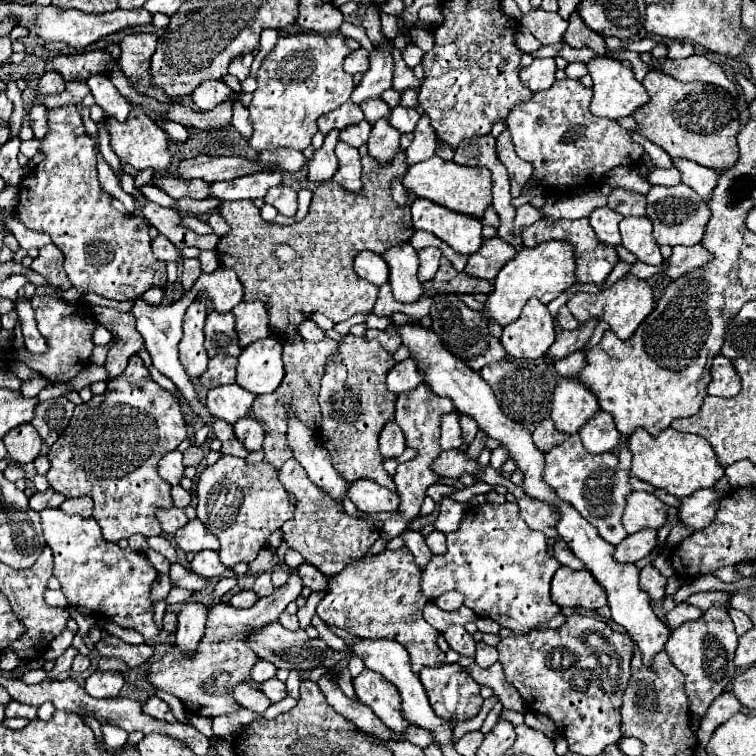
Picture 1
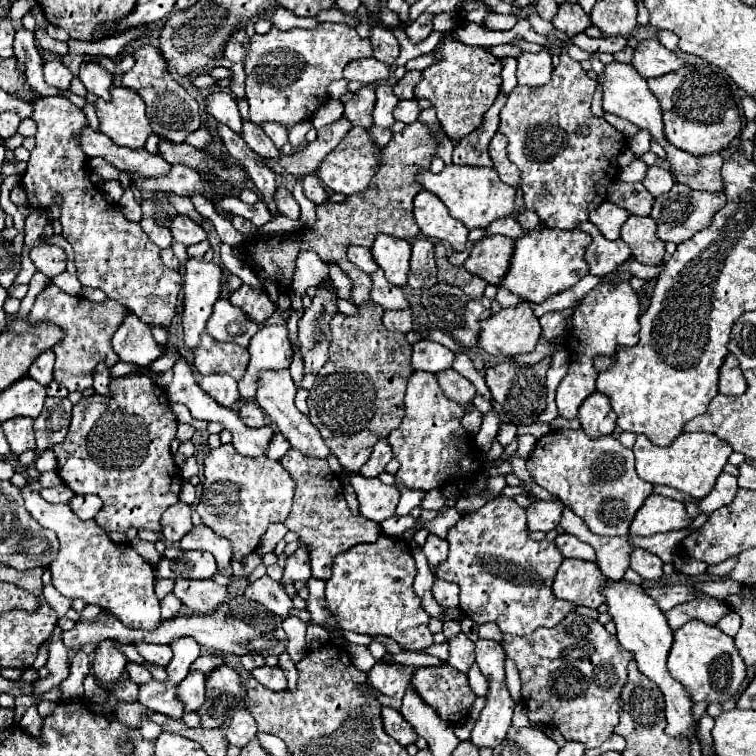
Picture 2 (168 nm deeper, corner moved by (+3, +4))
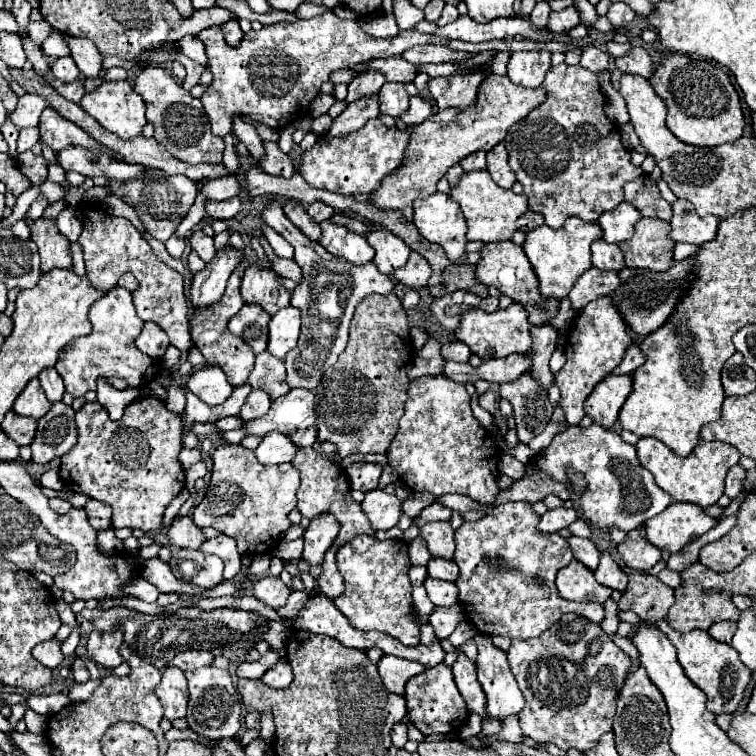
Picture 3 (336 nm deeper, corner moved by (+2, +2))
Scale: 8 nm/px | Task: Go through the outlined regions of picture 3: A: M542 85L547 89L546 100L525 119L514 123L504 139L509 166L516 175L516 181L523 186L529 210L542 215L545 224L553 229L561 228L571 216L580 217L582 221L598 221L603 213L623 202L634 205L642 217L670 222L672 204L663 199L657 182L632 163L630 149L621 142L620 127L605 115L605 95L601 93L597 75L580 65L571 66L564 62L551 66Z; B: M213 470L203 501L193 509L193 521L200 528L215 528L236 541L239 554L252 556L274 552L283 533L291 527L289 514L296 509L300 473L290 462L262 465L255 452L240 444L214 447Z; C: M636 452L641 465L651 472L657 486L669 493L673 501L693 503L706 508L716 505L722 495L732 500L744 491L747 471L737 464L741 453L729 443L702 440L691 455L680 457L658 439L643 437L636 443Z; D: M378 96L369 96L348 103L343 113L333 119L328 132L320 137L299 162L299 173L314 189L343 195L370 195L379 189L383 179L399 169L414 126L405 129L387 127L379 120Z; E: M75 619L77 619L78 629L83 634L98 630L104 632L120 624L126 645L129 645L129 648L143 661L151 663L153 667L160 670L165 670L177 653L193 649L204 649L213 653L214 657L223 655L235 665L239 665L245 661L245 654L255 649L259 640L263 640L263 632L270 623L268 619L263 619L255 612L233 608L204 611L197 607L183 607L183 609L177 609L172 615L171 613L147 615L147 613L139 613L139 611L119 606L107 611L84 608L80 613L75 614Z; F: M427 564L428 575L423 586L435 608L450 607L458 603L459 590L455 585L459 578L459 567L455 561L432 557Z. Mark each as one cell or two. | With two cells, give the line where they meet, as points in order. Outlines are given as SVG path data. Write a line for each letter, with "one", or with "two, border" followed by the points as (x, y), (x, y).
A: two, border (644, 174), (629, 180), (623, 186), (624, 201)
B: one
C: two, border (736, 464), (725, 475), (724, 494)
D: two, border (377, 118), (370, 118), (359, 128), (342, 136), (333, 136), (327, 139), (323, 137)
E: one
F: two, border (428, 574), (441, 579), (454, 584)

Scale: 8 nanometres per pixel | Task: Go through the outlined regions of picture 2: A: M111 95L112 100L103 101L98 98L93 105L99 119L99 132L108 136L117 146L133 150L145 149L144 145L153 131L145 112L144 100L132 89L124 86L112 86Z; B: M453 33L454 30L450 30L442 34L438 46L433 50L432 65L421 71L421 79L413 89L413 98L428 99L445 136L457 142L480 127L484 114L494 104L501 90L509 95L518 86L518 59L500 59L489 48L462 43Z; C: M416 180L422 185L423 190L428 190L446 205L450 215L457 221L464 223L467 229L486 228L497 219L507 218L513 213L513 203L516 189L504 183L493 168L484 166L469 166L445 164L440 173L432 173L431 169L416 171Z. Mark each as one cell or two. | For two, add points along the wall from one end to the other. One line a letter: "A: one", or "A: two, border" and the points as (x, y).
A: one
B: two, border (502, 59), (501, 74), (501, 89)
C: one

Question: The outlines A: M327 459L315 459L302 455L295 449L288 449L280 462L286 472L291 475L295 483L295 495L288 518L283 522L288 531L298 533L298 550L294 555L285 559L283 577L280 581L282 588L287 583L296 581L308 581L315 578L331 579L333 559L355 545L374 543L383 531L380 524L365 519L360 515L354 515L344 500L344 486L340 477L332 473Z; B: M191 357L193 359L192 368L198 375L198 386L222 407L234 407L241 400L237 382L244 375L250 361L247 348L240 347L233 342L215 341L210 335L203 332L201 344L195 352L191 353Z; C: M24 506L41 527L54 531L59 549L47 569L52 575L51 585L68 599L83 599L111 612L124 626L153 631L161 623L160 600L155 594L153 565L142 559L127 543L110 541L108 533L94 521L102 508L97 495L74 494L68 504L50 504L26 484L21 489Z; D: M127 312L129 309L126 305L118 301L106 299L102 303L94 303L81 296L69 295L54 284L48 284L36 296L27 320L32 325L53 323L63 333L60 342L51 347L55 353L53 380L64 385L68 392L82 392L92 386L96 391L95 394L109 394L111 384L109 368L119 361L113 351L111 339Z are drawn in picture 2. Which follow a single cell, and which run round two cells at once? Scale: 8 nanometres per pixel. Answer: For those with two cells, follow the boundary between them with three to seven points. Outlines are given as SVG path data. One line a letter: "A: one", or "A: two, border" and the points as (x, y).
A: two, border (299, 544), (306, 549), (312, 577)
B: two, border (198, 376), (227, 374), (237, 381)
C: two, border (68, 504), (70, 509), (79, 518), (93, 519)
D: two, border (109, 367), (104, 361), (99, 362), (92, 371), (91, 385)

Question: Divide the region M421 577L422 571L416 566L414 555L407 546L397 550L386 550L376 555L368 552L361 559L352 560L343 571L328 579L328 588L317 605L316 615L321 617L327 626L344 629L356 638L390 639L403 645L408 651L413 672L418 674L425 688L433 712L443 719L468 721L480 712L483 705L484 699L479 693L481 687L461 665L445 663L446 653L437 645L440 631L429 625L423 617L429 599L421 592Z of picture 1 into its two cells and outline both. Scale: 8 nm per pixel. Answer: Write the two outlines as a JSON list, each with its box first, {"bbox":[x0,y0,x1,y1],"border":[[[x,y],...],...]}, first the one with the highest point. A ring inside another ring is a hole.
[{"bbox":[316,546,446,674],"border":[[[407,546],[376,555],[368,552],[328,579],[328,588],[317,605],[316,615],[327,626],[344,629],[356,638],[390,639],[400,643],[407,649],[411,668],[416,674],[423,668],[439,667],[445,664],[446,653],[437,645],[440,631],[423,617],[429,599],[421,592],[421,577],[422,571]]]},{"bbox":[418,663,484,722],"border":[[[445,663],[439,667],[423,668],[418,677],[425,688],[431,708],[438,717],[463,722],[473,719],[480,712],[484,702],[481,693],[479,693],[481,687],[458,663]]]}]

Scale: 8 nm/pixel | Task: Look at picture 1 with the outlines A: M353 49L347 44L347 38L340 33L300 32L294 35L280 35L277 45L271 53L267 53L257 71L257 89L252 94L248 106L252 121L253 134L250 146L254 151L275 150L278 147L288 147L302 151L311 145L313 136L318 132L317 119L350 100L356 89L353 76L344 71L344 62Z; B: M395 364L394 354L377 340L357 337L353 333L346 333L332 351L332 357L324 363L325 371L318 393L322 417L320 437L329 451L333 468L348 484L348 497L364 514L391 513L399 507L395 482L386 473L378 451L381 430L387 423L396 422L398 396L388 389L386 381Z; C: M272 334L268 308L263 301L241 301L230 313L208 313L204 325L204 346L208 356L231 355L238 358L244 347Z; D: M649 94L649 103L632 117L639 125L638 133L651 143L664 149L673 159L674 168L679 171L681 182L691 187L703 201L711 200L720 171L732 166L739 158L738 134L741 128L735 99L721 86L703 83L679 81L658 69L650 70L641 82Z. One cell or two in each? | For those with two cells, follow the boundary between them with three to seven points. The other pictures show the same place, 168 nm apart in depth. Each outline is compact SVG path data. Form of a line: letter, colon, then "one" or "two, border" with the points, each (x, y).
A: one
B: two, border (348, 484), (359, 478), (369, 478), (395, 491)
C: two, border (232, 312), (235, 318), (238, 343), (243, 348)
D: two, border (673, 158), (683, 157), (719, 171)

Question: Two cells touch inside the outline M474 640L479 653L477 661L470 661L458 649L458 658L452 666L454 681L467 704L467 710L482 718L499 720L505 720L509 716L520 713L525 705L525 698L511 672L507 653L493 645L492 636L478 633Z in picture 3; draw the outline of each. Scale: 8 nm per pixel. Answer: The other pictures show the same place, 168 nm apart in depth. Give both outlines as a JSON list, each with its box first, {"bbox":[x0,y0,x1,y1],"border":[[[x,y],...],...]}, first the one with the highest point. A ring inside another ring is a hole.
[{"bbox":[474,633,525,720],"border":[[[478,633],[474,640],[479,653],[475,661],[478,681],[486,696],[486,717],[505,720],[509,716],[520,713],[525,705],[525,698],[511,672],[507,653],[493,645],[492,636]]]},{"bbox":[452,650,486,718],"border":[[[461,650],[457,652],[458,658],[452,666],[454,681],[467,704],[467,710],[485,718],[486,696],[478,681],[475,662],[470,661]]]}]

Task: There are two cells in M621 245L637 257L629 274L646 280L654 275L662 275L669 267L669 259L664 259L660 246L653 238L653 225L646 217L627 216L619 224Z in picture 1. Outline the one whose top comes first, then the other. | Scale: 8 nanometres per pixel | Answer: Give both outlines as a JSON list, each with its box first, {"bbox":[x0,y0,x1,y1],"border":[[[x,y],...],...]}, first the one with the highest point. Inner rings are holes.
[{"bbox":[619,216,663,266],"border":[[[627,216],[619,224],[621,245],[647,265],[658,266],[663,263],[660,246],[653,238],[653,225],[646,217]]]},{"bbox":[629,259,669,280],"border":[[[663,259],[663,263],[658,266],[647,265],[642,263],[642,261],[637,260],[636,263],[632,264],[629,269],[629,274],[638,277],[638,279],[646,280],[654,275],[662,275],[669,265],[669,259]]]}]

